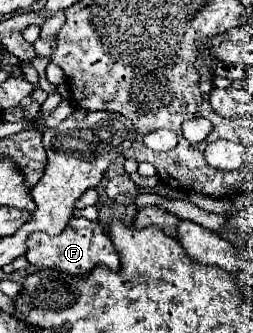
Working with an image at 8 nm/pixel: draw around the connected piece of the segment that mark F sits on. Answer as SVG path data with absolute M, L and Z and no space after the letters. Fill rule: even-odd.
M74 216L68 222L68 226L64 228L64 232L58 236L48 236L48 234L40 234L40 232L32 234L32 238L28 240L26 260L38 270L52 268L62 274L70 274L74 278L88 276L98 264L108 266L112 272L120 270L120 256L110 240L108 230L100 222L86 220L84 216Z

